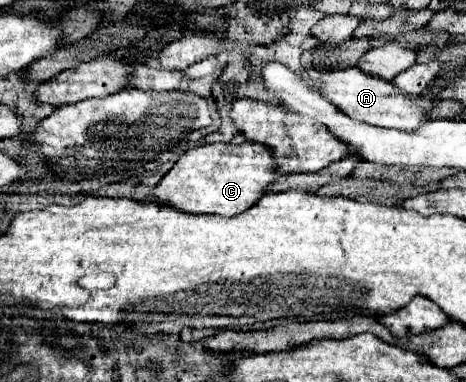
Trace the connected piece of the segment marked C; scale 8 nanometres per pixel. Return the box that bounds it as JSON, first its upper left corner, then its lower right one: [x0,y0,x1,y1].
[148,141,274,217]

